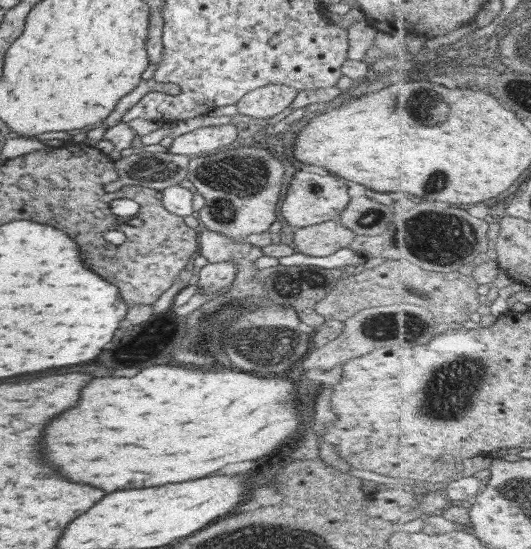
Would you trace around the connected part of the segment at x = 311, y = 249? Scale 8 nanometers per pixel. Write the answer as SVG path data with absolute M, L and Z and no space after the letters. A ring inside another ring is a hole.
M337 219L326 220L322 223L295 228L292 243L298 253L310 257L324 257L347 247L353 240L354 234Z

